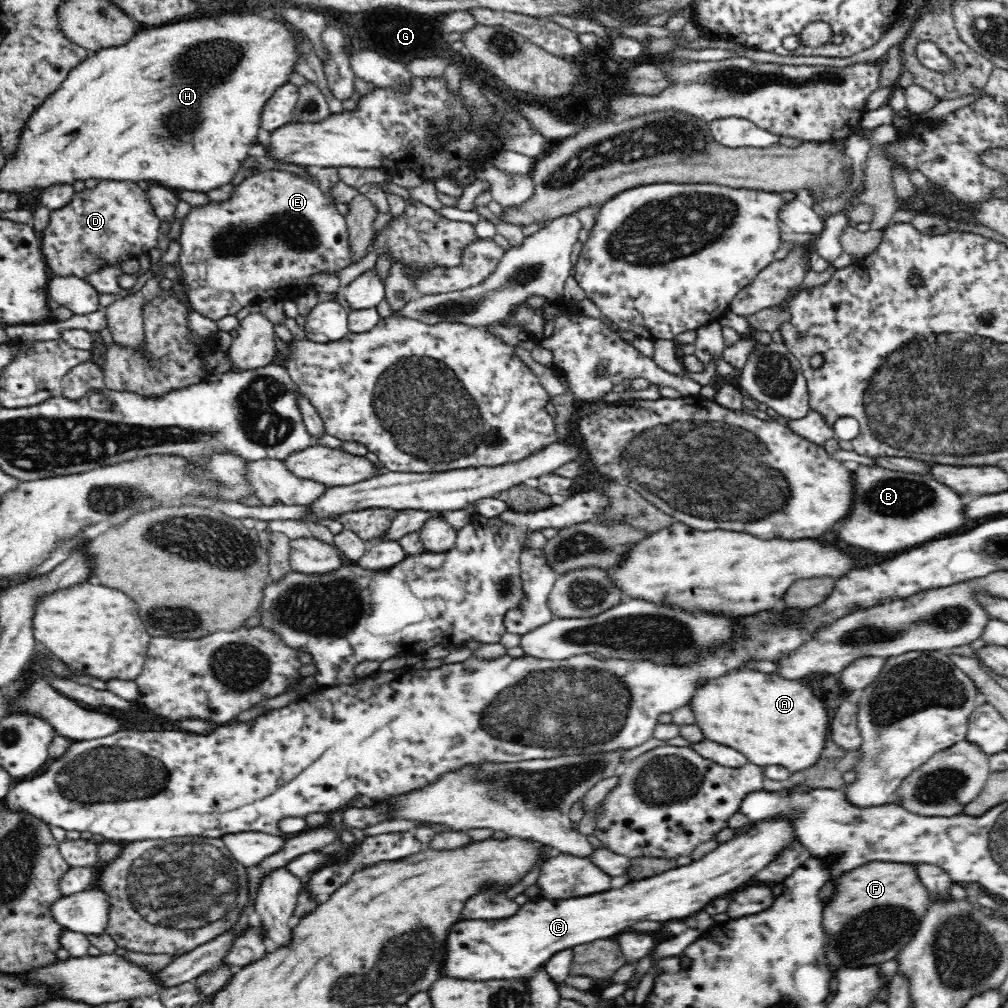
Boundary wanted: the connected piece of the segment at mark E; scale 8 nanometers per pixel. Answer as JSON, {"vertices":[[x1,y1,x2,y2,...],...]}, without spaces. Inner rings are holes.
{"vertices":[[266,170,233,186,226,200,193,206,178,237,182,245,178,260,183,272,181,282,188,294,189,306,192,311,215,321,236,316,250,302,265,298,296,301,307,290,313,289,312,276,338,276,344,268,357,263,348,239,346,215,338,210,330,194,322,191,318,184,278,170]]}

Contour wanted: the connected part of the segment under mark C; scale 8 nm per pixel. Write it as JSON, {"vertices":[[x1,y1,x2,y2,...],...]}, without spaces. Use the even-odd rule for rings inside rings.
{"vertices":[[768,820,752,823,752,828,730,841,719,844,716,849,697,861,678,866,669,871,643,878,630,880,621,888,613,888,592,896,570,897,567,899,536,898,529,900,514,916,496,920,468,920,462,918,458,924,450,927,446,938,446,958,441,962,441,976,450,976,456,980,486,982,486,980,527,980,534,971,548,962,554,954,564,950,588,944,600,939,614,938,619,932,630,930,634,923,641,920,653,920,659,923,685,920,692,917,714,898,724,896,726,892,742,886,761,871,774,857,780,854,795,834,787,820]]}

